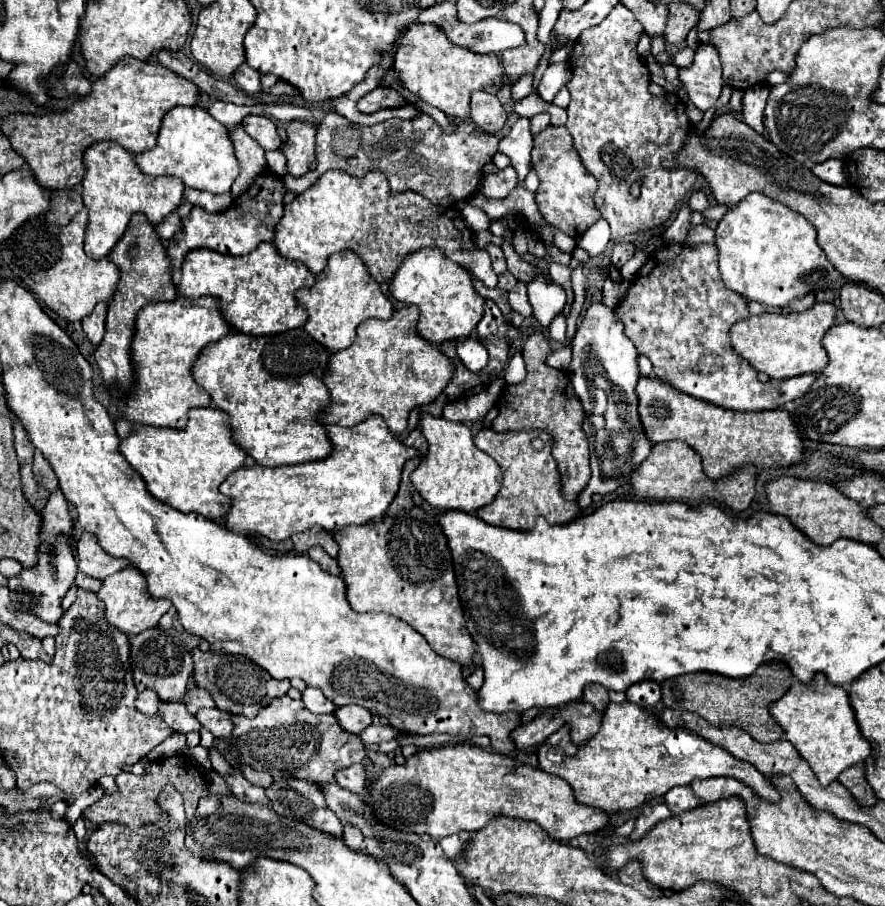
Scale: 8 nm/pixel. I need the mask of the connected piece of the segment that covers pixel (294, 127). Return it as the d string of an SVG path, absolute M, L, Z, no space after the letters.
M292 121L286 129L288 139L282 147L282 153L288 159L288 173L294 177L304 175L310 169L314 157L314 139L316 127L306 121Z

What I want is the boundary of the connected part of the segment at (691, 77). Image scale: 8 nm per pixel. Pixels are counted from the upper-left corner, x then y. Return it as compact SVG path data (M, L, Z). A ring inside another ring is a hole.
M702 43L690 67L678 69L678 81L688 93L694 107L706 111L714 107L722 91L722 65L712 45Z

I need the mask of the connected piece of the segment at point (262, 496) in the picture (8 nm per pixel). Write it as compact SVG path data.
M368 417L366 421L354 427L330 425L328 439L332 441L332 453L322 461L290 465L290 467L260 467L260 465L244 465L230 473L226 481L220 485L220 493L230 497L230 509L224 517L224 527L232 533L240 535L260 535L270 541L284 541L298 531L306 531L314 525L324 531L338 531L346 525L364 525L374 517L380 517L390 507L394 495L398 493L400 473L408 459L418 455L414 447L406 447L400 443L394 433L386 429L382 417Z

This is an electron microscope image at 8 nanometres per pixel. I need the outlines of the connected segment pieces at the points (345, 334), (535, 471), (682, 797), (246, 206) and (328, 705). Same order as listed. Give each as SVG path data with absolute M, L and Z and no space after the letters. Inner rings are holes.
M350 251L332 253L328 257L328 265L322 273L316 275L316 283L306 289L298 289L296 293L298 305L302 305L308 313L308 321L304 323L304 331L324 345L330 353L346 349L352 345L356 337L356 327L366 319L388 319L392 315L390 299L380 291L380 285L368 277L366 265L354 257Z
M480 429L474 437L474 445L490 455L504 475L502 487L496 499L476 511L476 517L504 529L530 531L538 517L544 517L550 525L562 525L576 519L582 513L576 501L566 501L560 493L560 473L554 457L550 455L550 441L544 433L534 431L510 431L496 433L492 429ZM534 439L544 439L544 447L538 451L532 447Z
M686 785L686 787L672 787L666 795L664 795L664 801L668 805L668 809L678 815L678 813L684 813L684 811L690 811L694 807L700 807L702 801L700 797L694 795L694 791Z
M264 169L244 191L236 197L236 201L222 213L208 213L202 207L192 207L190 215L182 219L182 229L168 241L168 253L172 261L172 269L180 269L188 251L198 248L209 248L226 255L246 255L254 251L260 243L272 241L274 225L280 221L284 211L284 183L282 179Z
M306 687L302 691L302 701L312 713L334 713L334 703L324 697L324 693L316 687Z

